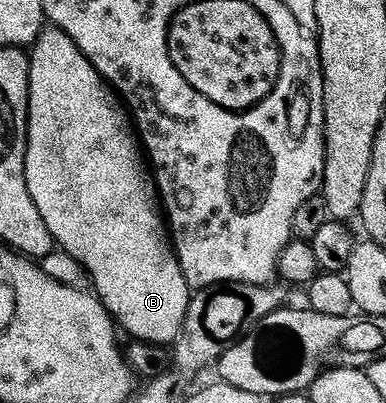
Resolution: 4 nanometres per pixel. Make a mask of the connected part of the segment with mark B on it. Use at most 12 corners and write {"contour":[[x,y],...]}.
{"contour":[[29,46],[25,183],[116,326],[191,298],[116,90]]}

